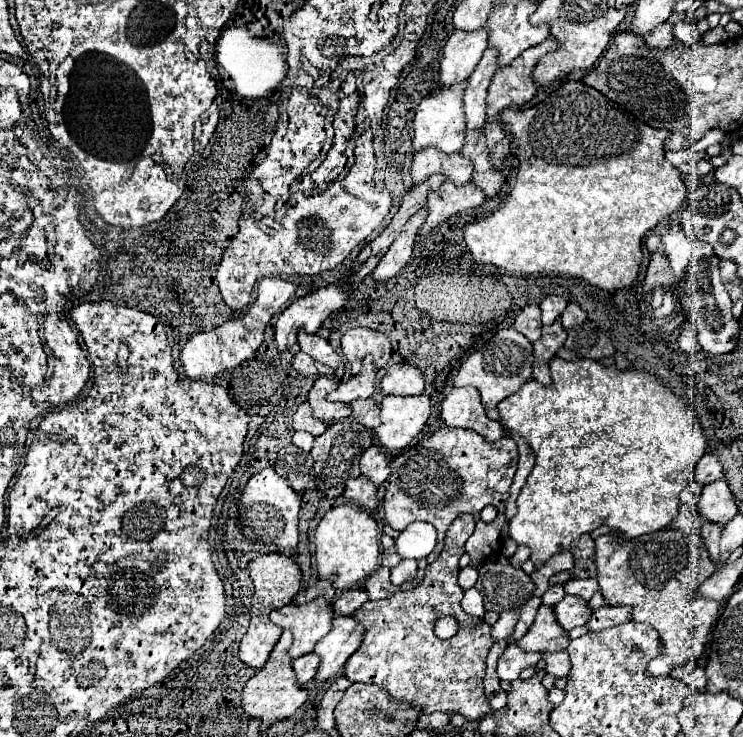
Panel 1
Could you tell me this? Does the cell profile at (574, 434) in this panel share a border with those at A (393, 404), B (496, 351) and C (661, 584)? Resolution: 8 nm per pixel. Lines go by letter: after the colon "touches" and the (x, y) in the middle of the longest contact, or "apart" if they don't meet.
A: apart
B: touches (504, 399)
C: touches (647, 534)

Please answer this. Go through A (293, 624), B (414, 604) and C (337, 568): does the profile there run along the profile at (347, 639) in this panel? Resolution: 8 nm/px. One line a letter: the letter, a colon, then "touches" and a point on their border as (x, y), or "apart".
A: touches (325, 635)
B: touches (360, 642)
C: apart

